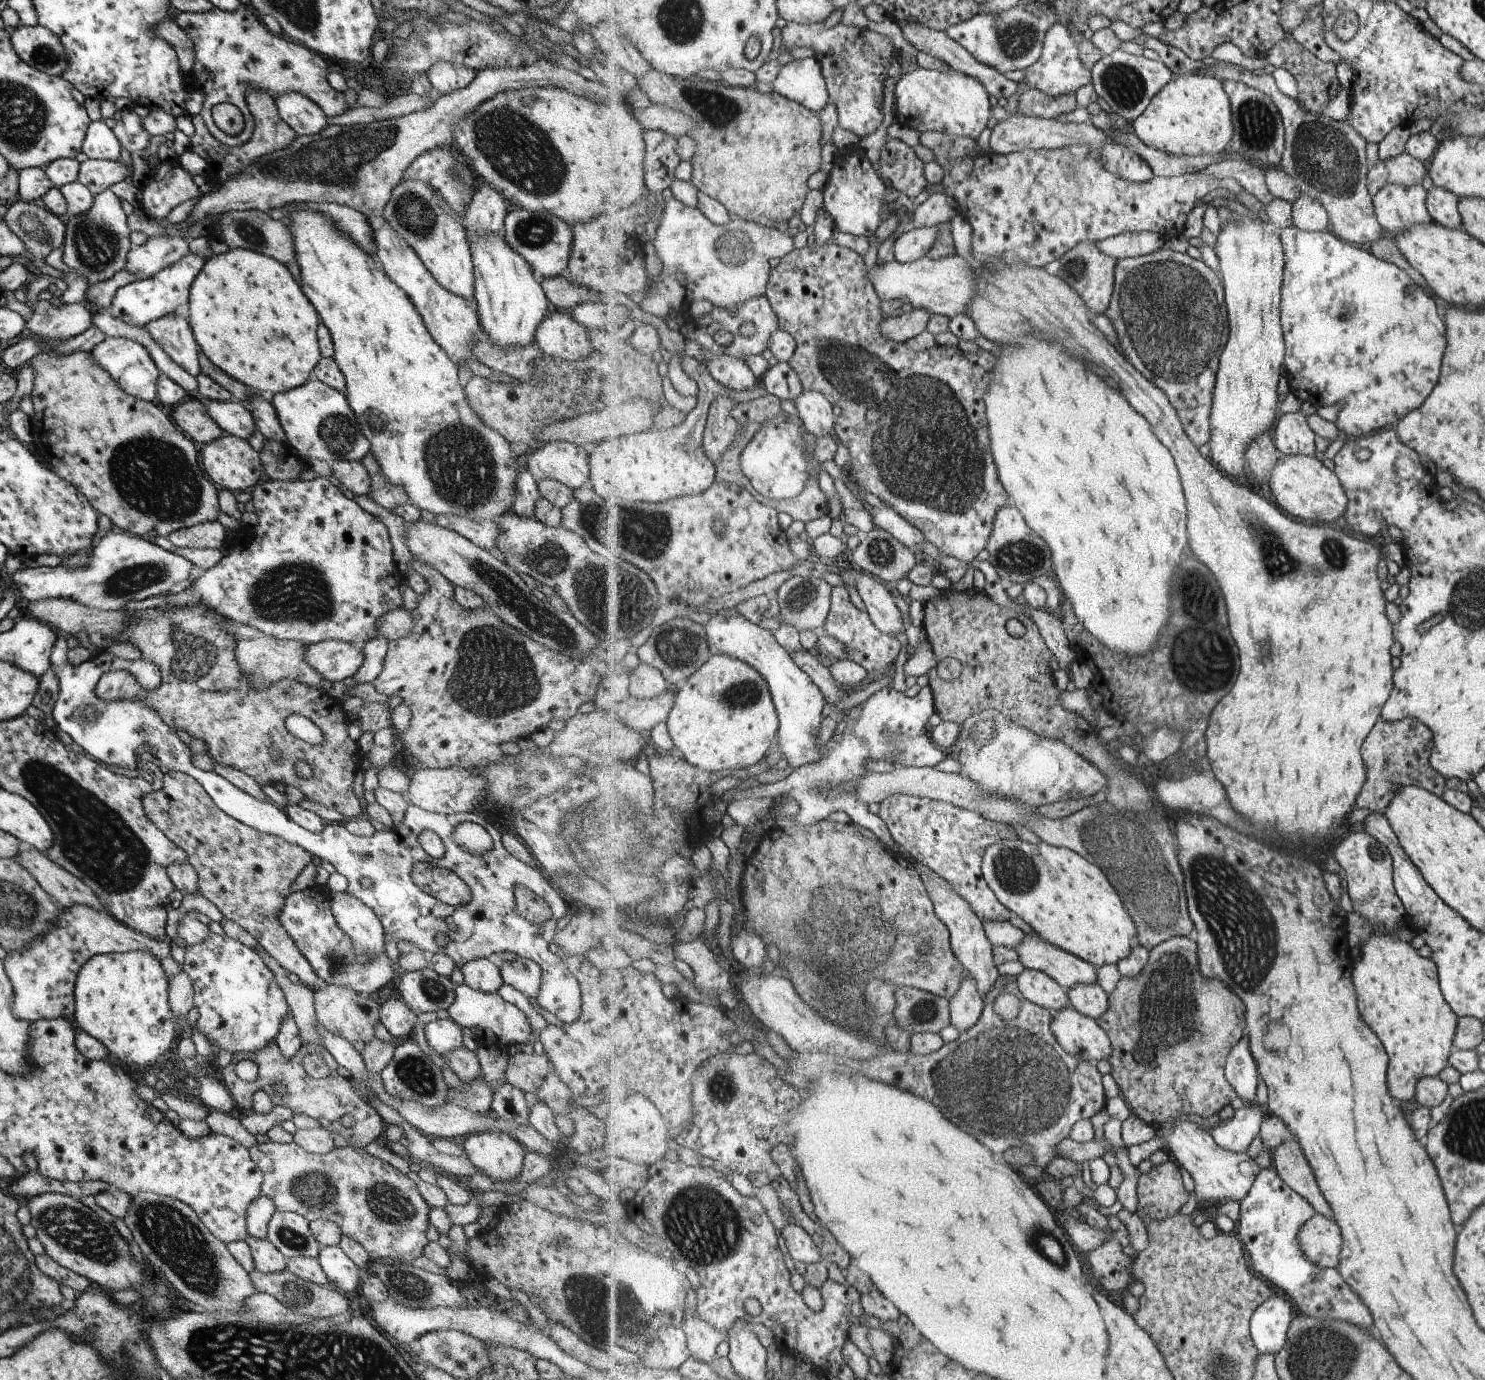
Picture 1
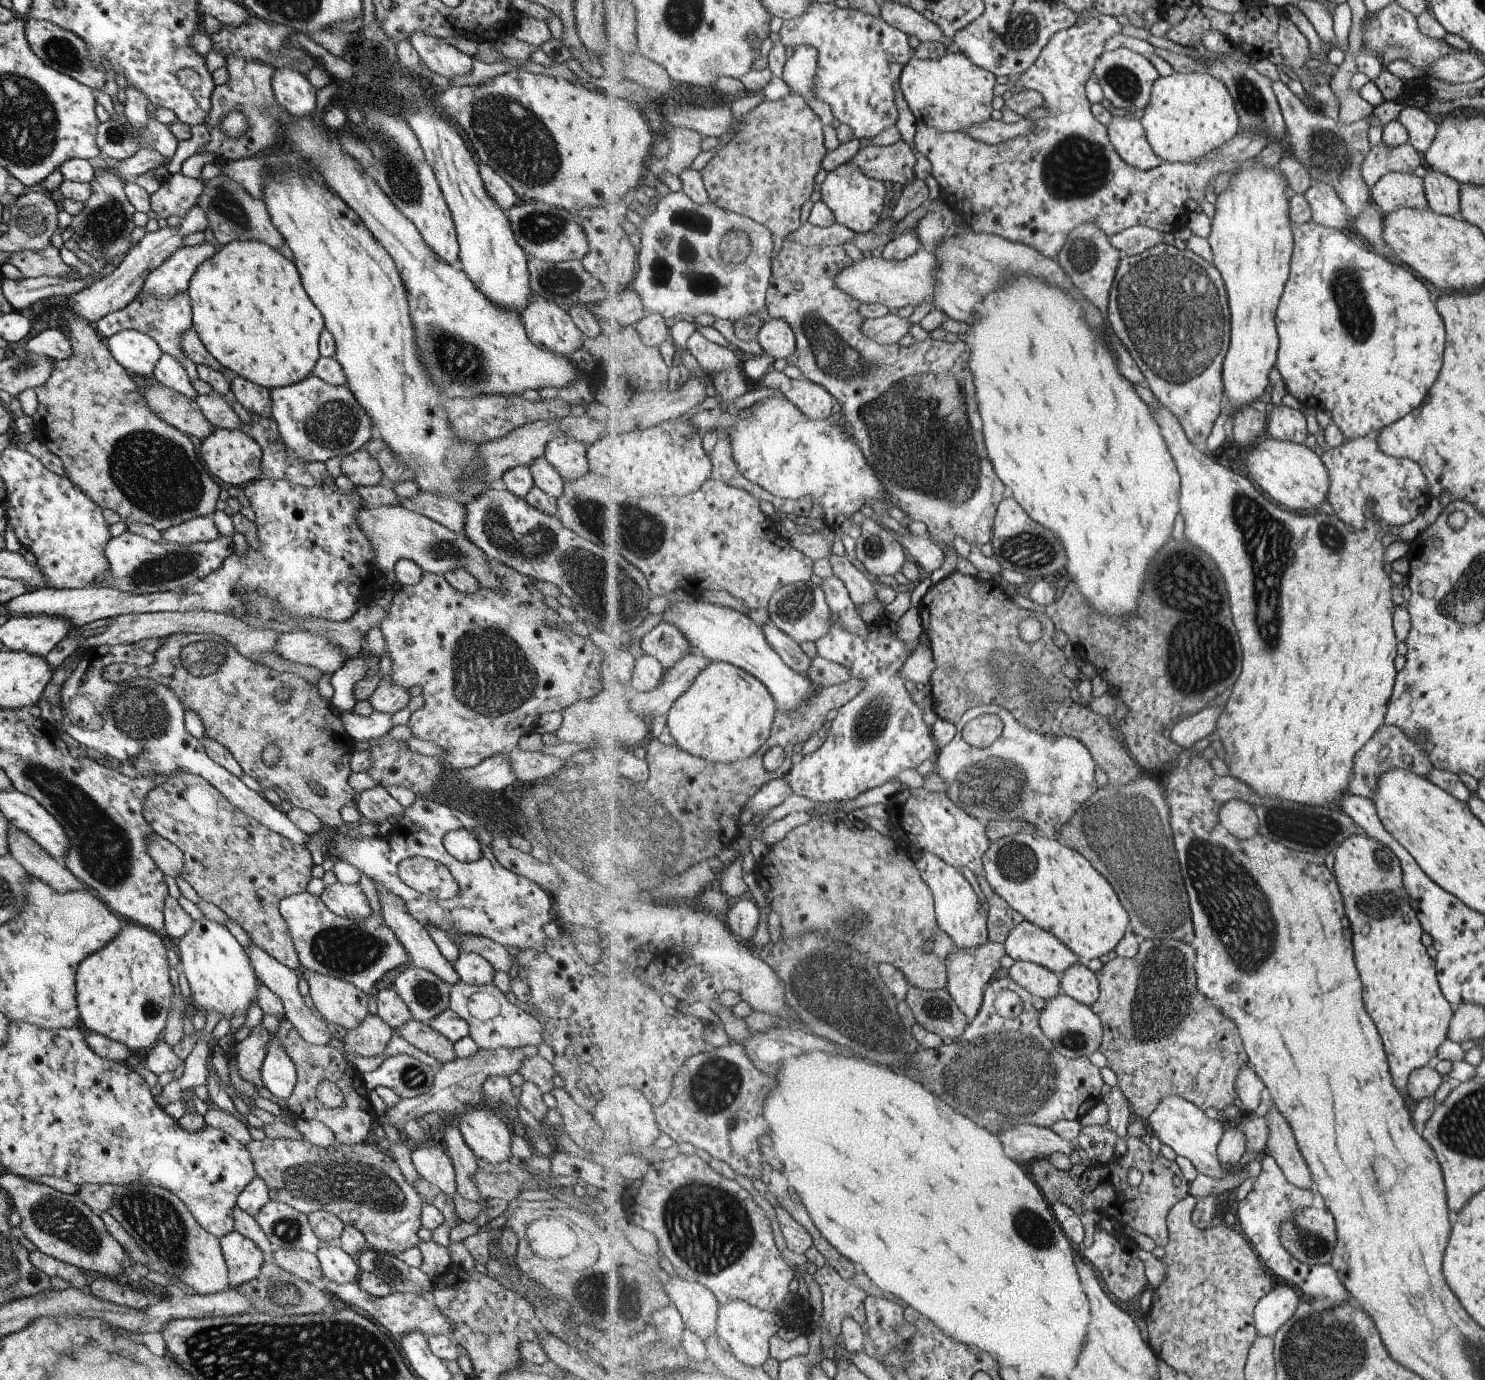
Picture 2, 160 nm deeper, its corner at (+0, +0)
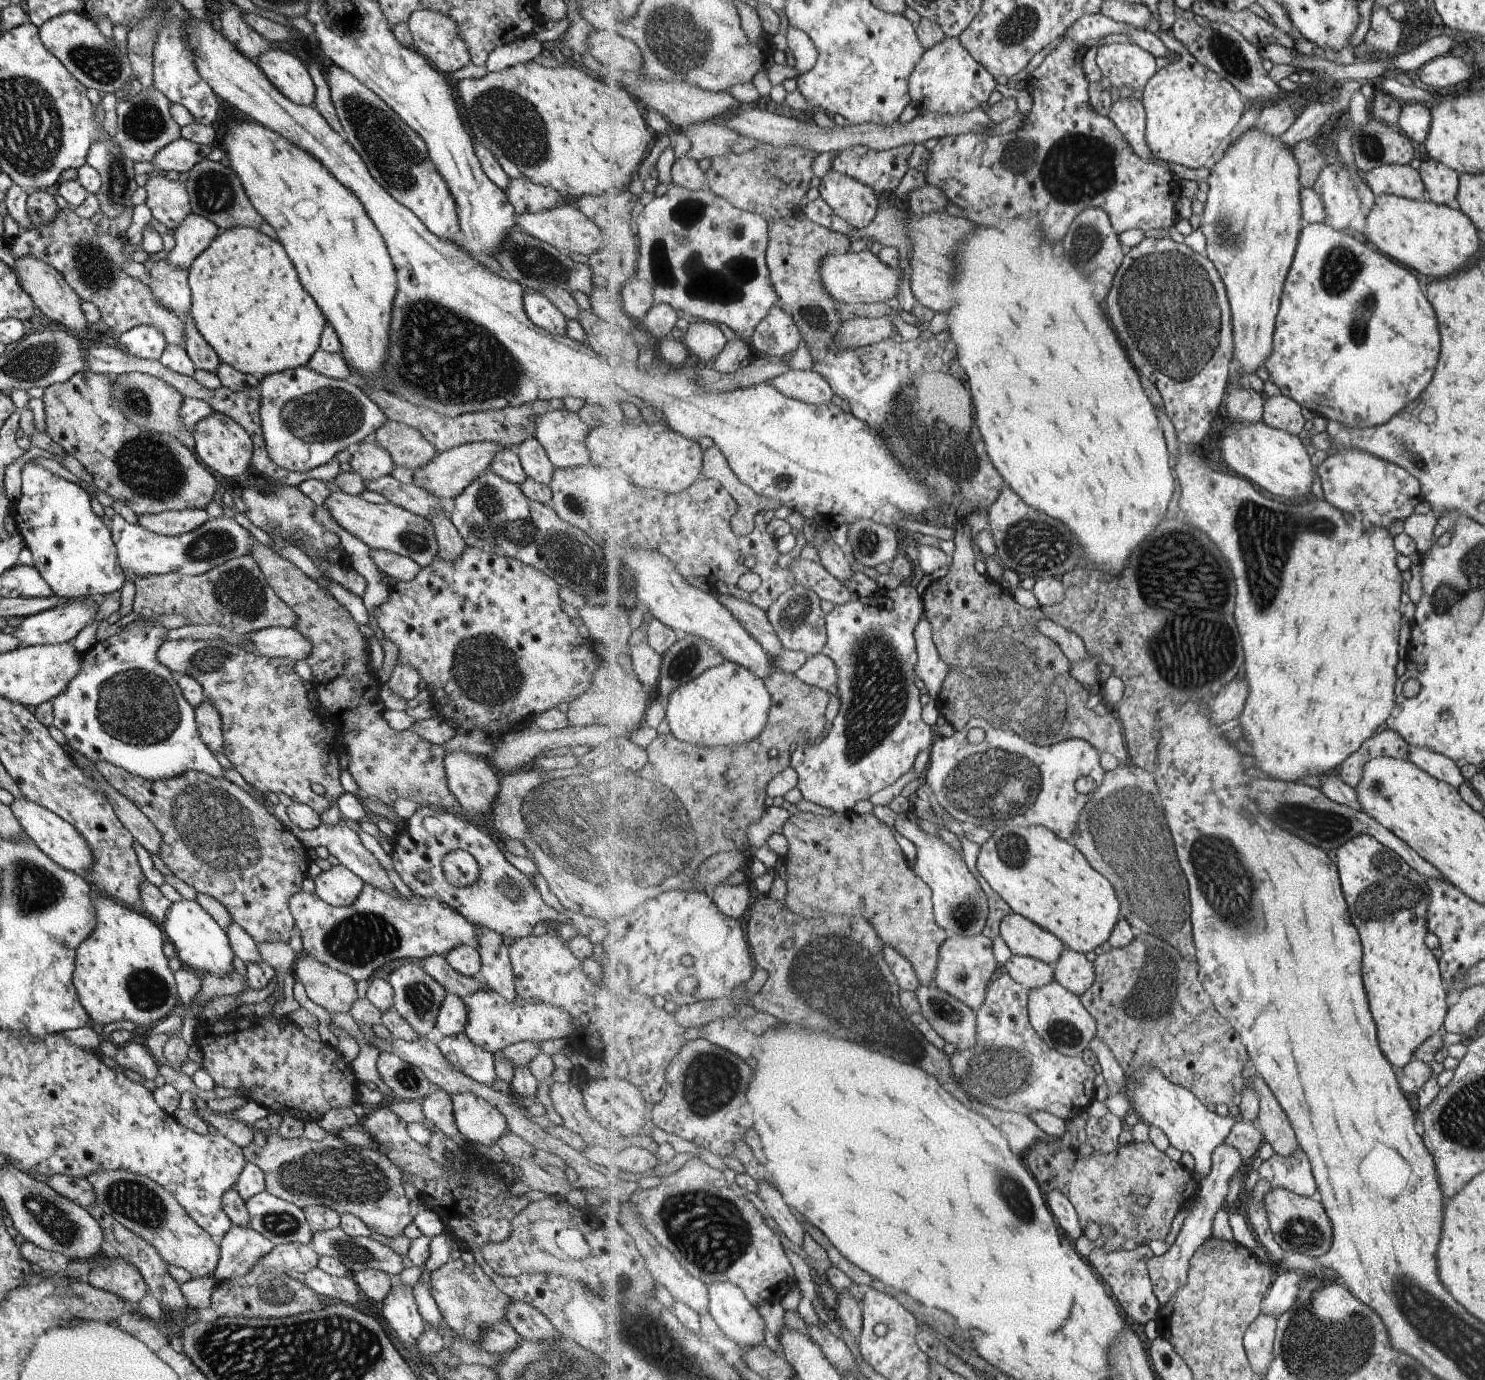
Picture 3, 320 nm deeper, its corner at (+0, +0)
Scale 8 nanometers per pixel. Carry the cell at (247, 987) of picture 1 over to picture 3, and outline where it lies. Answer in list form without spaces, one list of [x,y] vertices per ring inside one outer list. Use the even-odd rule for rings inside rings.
[[[184,900],[171,903],[165,910],[165,920],[161,927],[165,940],[173,944],[177,951],[177,958],[181,965],[187,969],[193,969],[197,974],[213,974],[213,976],[229,976],[233,966],[231,963],[233,950],[229,946],[229,940],[225,932],[217,926],[215,920],[193,900]]]

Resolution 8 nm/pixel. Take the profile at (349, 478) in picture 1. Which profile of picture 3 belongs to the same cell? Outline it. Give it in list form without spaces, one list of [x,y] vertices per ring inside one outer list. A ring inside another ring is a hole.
[[[372,438],[362,441],[351,452],[349,466],[362,481],[390,475],[395,468],[389,454],[372,441]]]

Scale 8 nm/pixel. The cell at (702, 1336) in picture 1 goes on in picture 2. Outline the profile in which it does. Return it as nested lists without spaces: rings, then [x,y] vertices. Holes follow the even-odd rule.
[[[674,1277],[665,1284],[665,1292],[678,1310],[685,1328],[698,1336],[702,1342],[706,1341],[706,1337],[716,1333],[718,1303],[710,1290],[696,1281],[687,1282]]]

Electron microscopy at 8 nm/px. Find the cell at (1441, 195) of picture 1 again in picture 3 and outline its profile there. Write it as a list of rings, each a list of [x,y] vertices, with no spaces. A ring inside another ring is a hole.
[[[1434,159],[1422,163],[1420,170],[1427,198],[1436,204],[1451,204],[1451,200],[1456,198],[1455,190],[1458,190],[1457,173]]]

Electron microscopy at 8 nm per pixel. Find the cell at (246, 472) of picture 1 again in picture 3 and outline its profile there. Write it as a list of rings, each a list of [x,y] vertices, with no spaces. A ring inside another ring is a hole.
[[[213,411],[209,417],[198,421],[191,430],[195,454],[207,470],[217,472],[222,480],[240,476],[247,470],[252,456],[252,441],[245,430],[231,418]]]

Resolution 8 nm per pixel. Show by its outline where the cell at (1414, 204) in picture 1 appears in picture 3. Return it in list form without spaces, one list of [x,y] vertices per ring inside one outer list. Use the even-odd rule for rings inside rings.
[[[1387,164],[1363,176],[1377,198],[1384,195],[1396,195],[1412,200],[1427,198],[1421,170],[1415,170],[1410,164]]]

